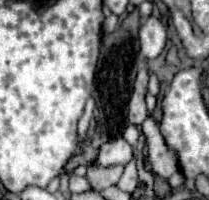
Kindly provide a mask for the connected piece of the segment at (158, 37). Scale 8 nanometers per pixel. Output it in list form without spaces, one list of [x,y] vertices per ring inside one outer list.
[[[149,16],[138,32],[139,53],[149,60],[157,58],[167,42],[167,32],[165,26],[161,24],[159,18]]]

